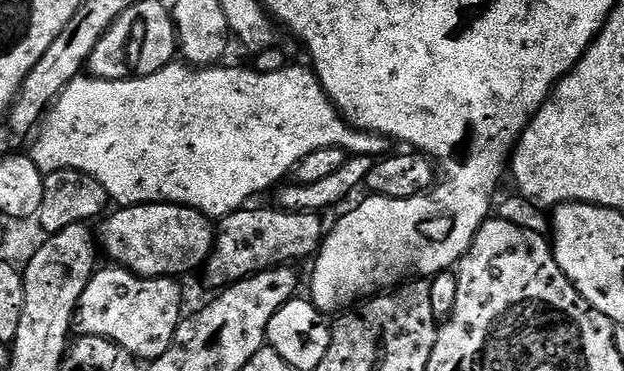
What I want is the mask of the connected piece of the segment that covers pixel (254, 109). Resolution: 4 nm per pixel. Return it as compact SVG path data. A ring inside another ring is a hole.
M175 61L164 69L152 73L148 77L139 79L95 79L89 73L83 73L77 79L73 79L57 99L50 104L49 111L42 117L40 126L33 136L34 144L28 150L28 156L35 163L36 169L42 171L44 176L57 171L79 171L104 185L104 189L110 194L111 200L118 207L135 207L145 203L175 203L181 207L191 207L200 213L210 216L211 220L221 221L233 211L243 210L246 203L253 195L261 191L277 188L293 172L297 163L304 161L308 153L316 153L316 149L344 149L347 156L369 155L371 157L385 157L391 154L392 140L387 135L377 135L371 131L361 131L353 127L345 117L338 112L334 102L326 96L326 90L320 85L317 75L309 66L293 67L287 65L275 72L258 72L253 66L246 67L222 67L223 65L211 65L195 69L182 61Z

